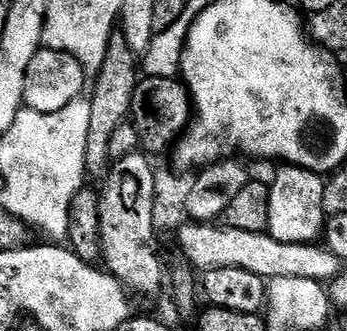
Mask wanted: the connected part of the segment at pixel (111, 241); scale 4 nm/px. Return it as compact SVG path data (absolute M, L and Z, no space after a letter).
M144 153L115 160L103 180L104 189L99 192L103 266L125 289L132 293L137 291L140 295L158 294L160 282L164 279L164 267L156 252L155 178L150 173L152 167L148 162L149 156Z

